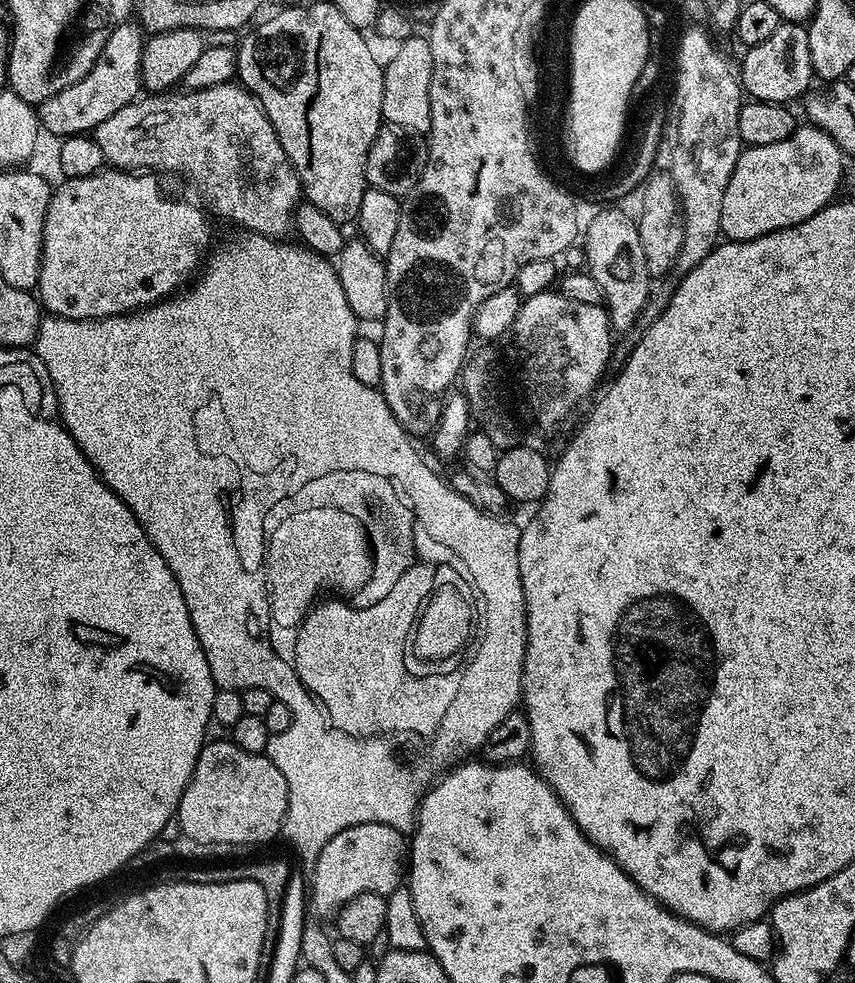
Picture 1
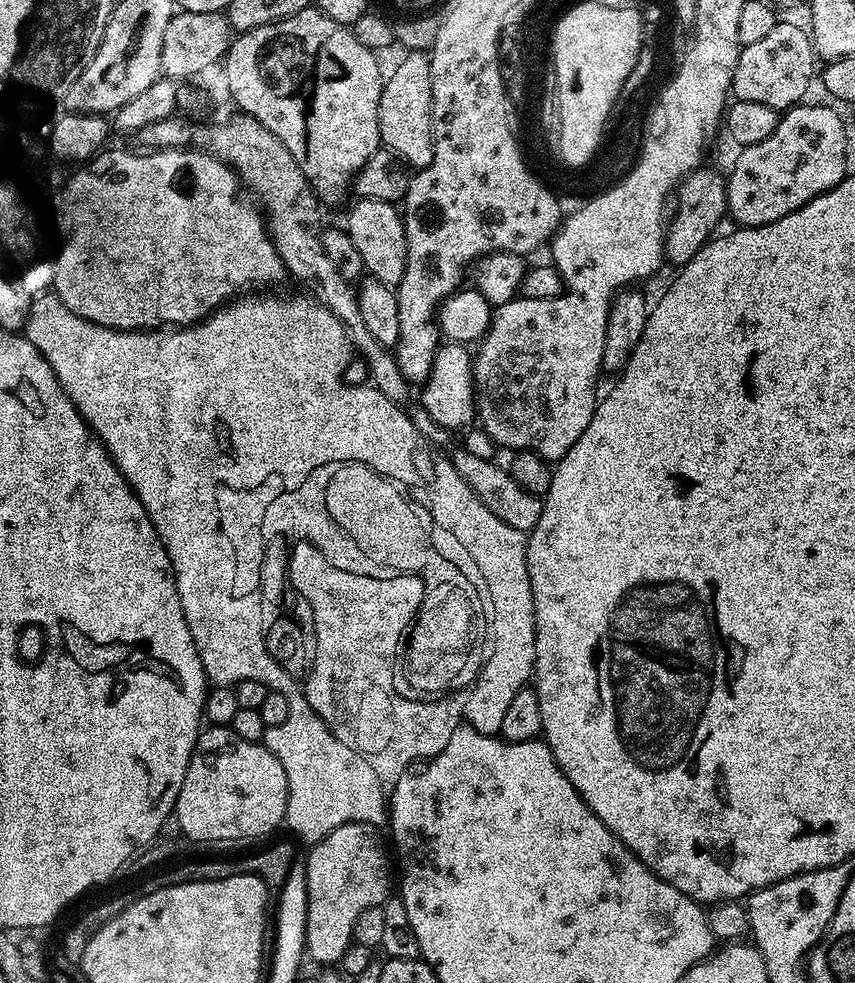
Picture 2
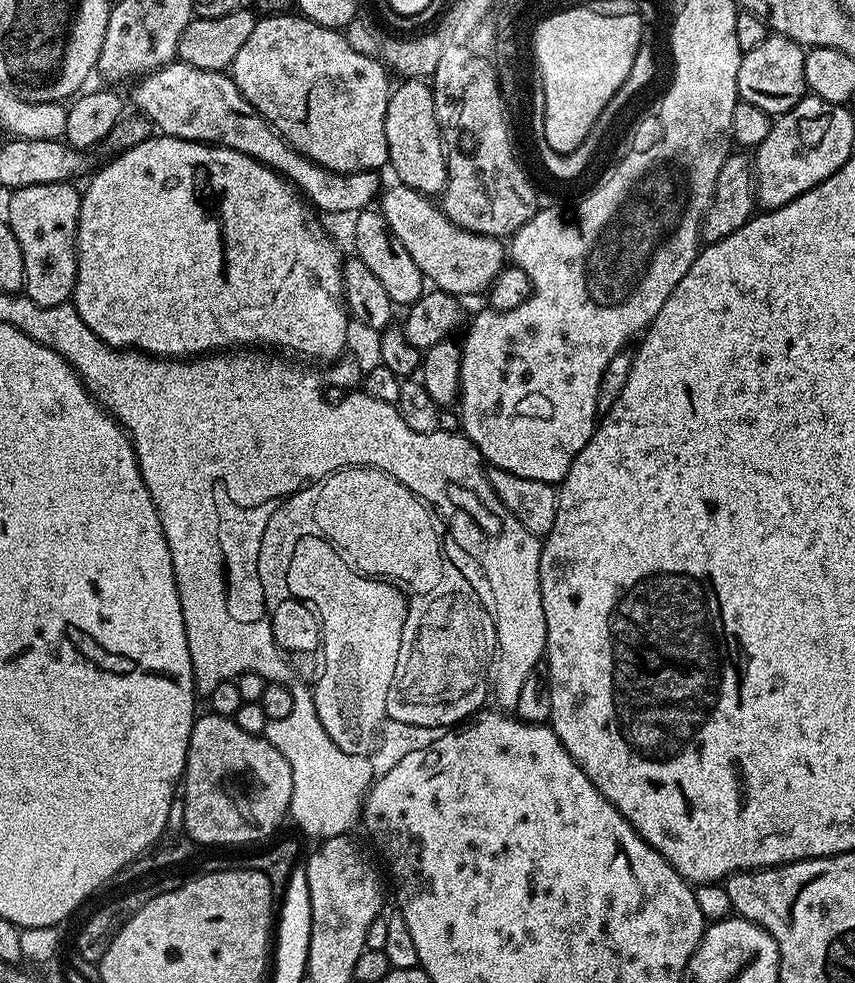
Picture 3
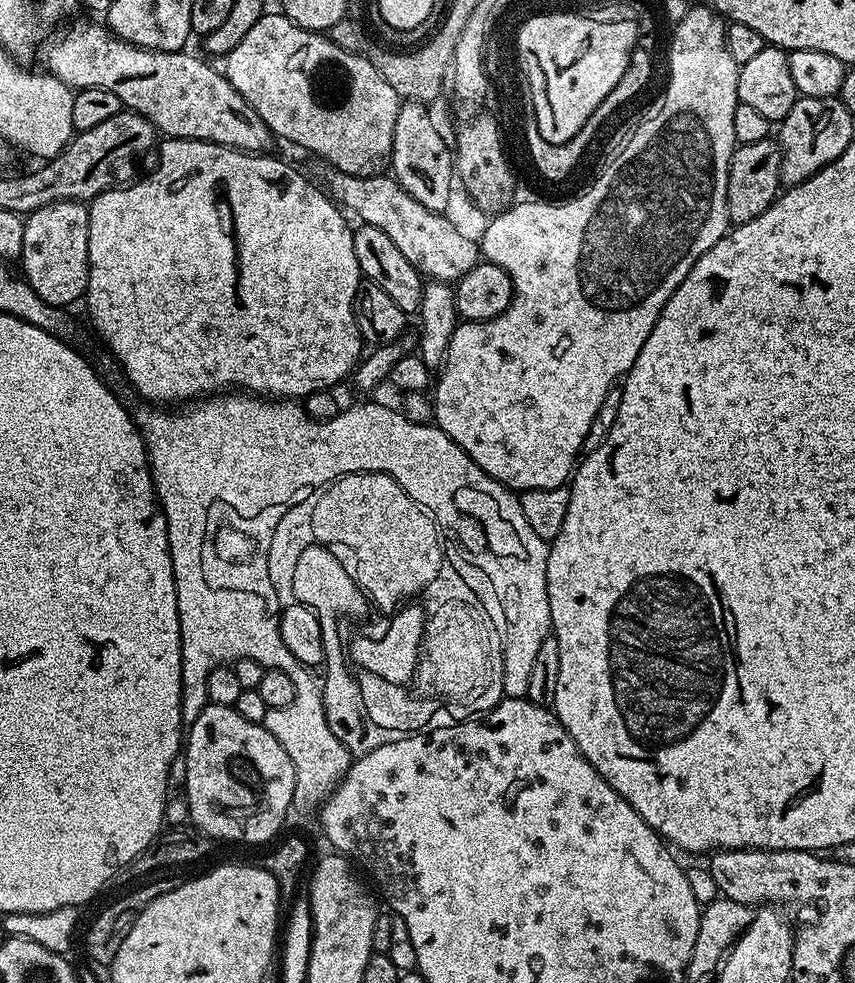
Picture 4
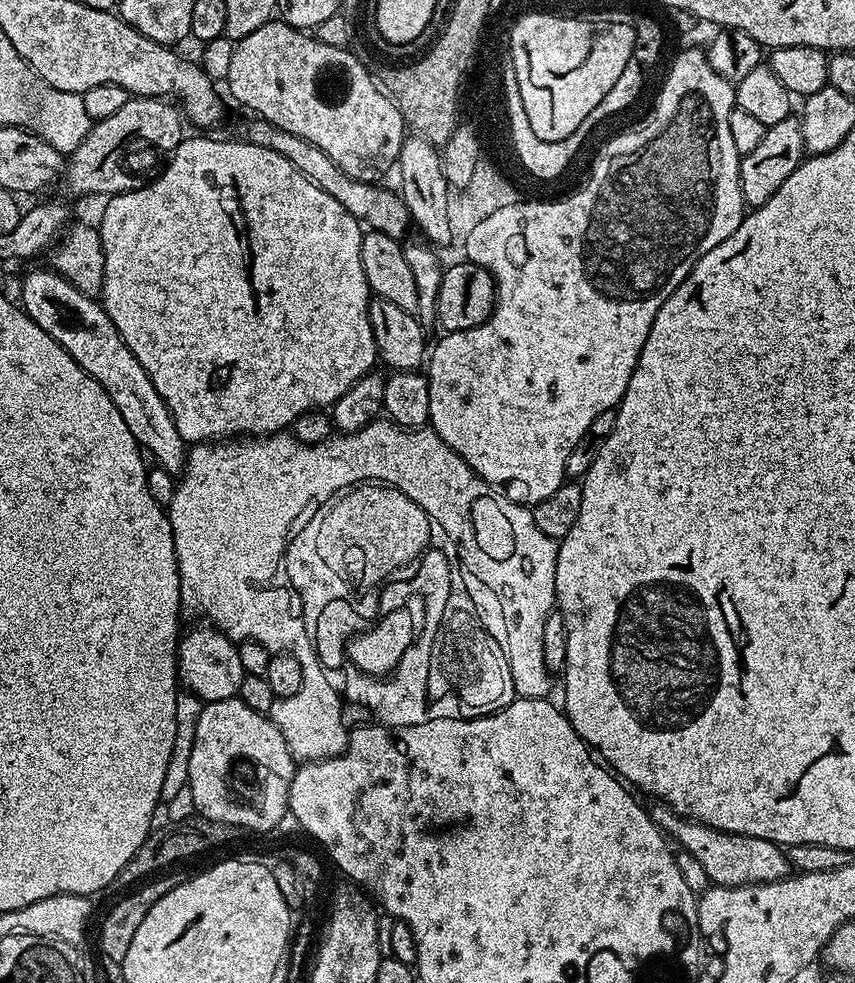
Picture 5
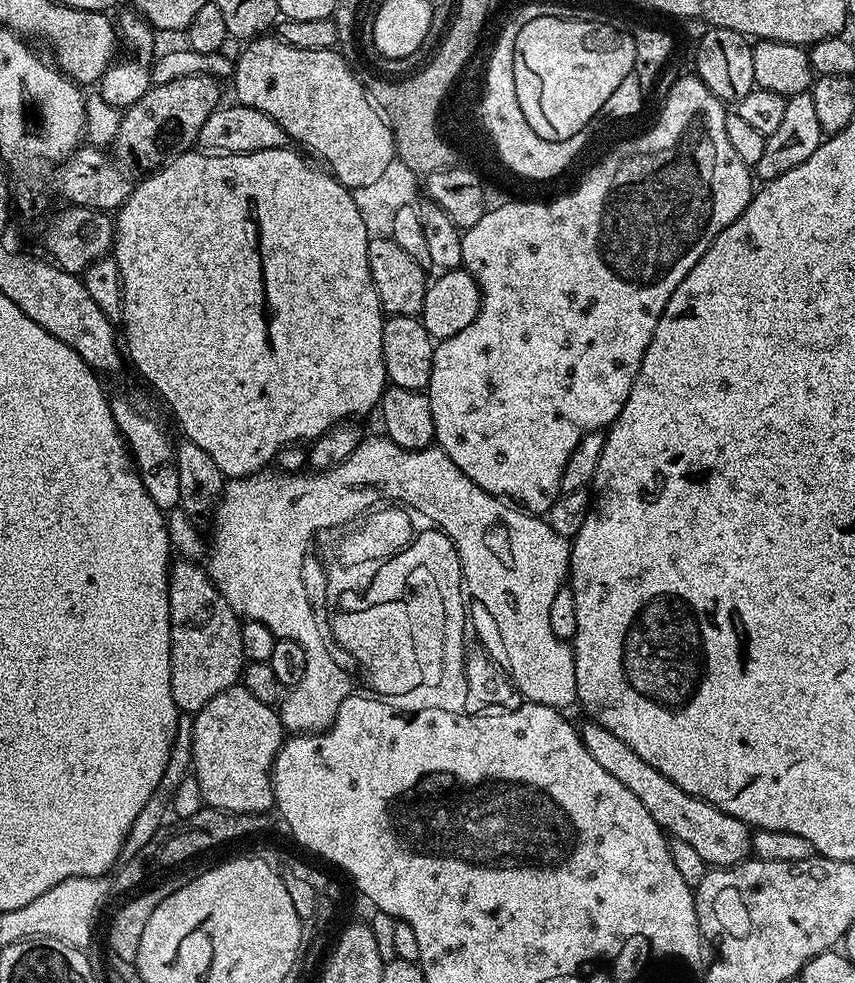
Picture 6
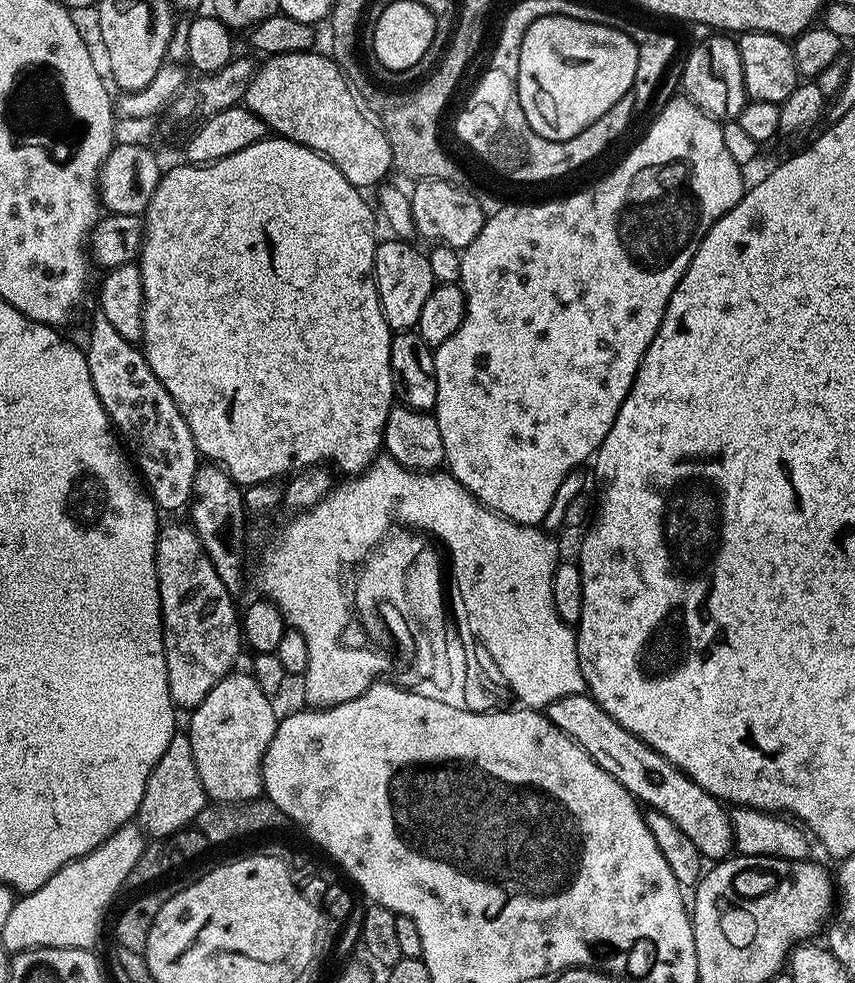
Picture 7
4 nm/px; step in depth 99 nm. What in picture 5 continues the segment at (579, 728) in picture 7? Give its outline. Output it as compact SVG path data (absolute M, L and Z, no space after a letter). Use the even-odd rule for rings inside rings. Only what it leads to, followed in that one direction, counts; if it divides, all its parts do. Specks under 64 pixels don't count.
M656 802L653 805L650 808L650 815L660 831L671 837L673 841L676 839L684 847L681 849L687 855L698 858L698 862L706 870L709 881L713 885L722 888L737 888L743 884L765 884L783 880L789 875L788 853L781 845L770 842L766 838L730 834L700 824L697 820L688 819L687 816L679 816L663 802Z

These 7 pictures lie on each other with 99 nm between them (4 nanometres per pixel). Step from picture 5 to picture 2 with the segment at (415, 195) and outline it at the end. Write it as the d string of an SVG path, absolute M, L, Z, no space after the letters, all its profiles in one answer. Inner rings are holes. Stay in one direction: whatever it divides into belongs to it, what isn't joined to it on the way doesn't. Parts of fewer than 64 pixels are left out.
M409 51L394 78L385 81L379 100L381 143L416 170L425 168L433 161L433 79L429 62L427 53Z

